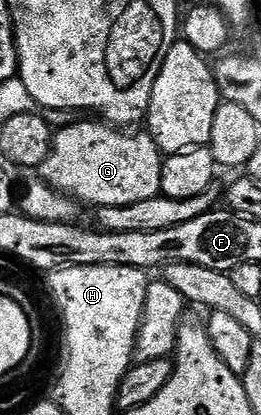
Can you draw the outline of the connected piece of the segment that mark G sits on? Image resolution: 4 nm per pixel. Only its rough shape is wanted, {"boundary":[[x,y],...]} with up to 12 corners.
{"boundary":[[54,130],[38,176],[90,207],[163,191],[150,132]]}

